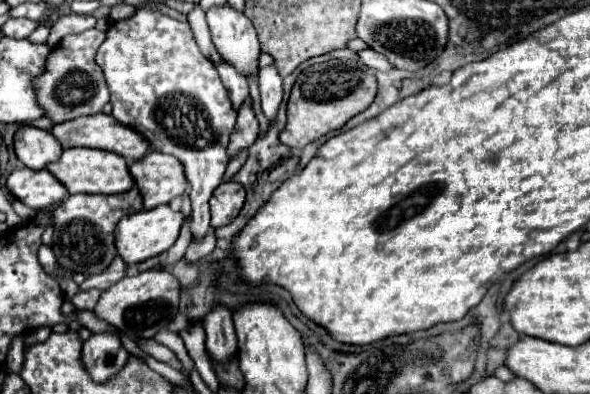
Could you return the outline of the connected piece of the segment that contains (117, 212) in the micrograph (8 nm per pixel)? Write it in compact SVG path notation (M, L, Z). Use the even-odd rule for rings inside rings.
M133 187L127 193L119 193L119 195L101 195L101 193L79 193L79 195L69 195L61 207L55 209L53 213L53 227L55 227L55 235L53 235L53 253L59 259L59 263L67 269L73 269L77 273L85 273L85 275L93 275L99 273L101 269L105 269L111 259L115 257L115 245L113 245L113 231L117 227L117 223L121 221L121 217L129 215L133 211L141 211L143 209L143 197L137 191L137 187Z

